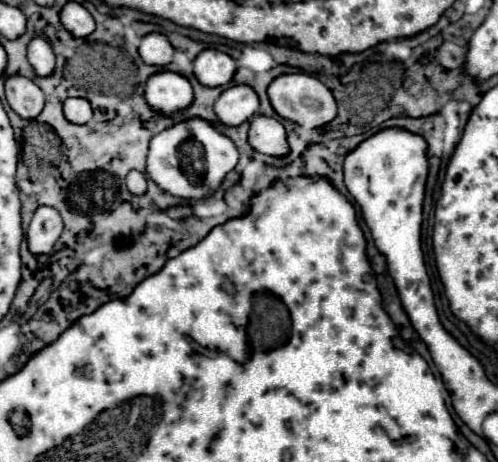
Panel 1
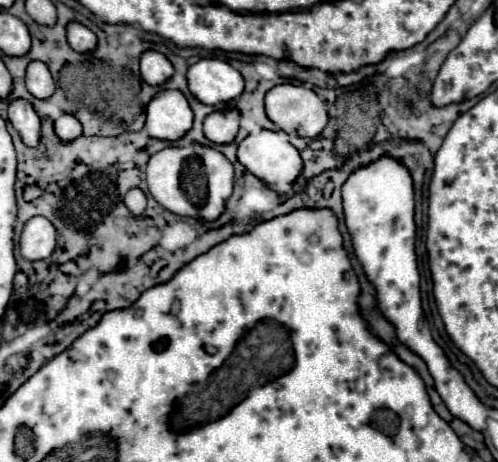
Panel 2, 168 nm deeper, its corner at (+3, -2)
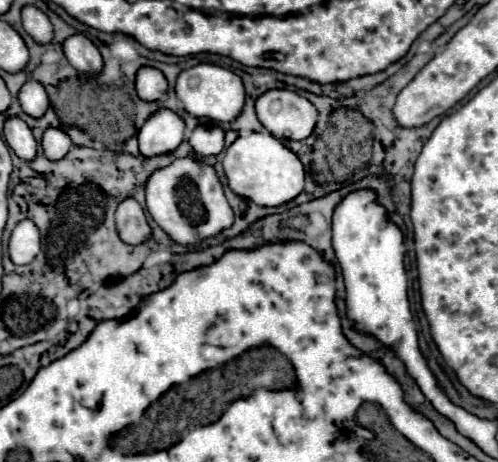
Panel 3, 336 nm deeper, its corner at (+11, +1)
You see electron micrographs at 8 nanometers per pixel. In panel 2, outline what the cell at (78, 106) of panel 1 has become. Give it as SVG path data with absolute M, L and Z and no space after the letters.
M62 114L62 116L54 122L54 128L56 128L56 134L58 134L62 140L66 140L66 142L82 136L82 124L80 124L80 120L78 120L76 116L72 116L72 114Z

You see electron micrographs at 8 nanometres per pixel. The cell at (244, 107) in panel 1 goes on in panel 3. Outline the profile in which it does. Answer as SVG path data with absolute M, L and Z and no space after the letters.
M200 125L194 131L188 131L184 139L190 143L198 159L218 155L224 149L224 129L222 127Z

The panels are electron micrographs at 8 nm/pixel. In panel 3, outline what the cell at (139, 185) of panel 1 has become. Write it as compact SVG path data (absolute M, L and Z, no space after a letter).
M128 197L120 203L116 211L116 231L128 245L142 245L152 237L152 229L144 217L144 211L134 197Z

